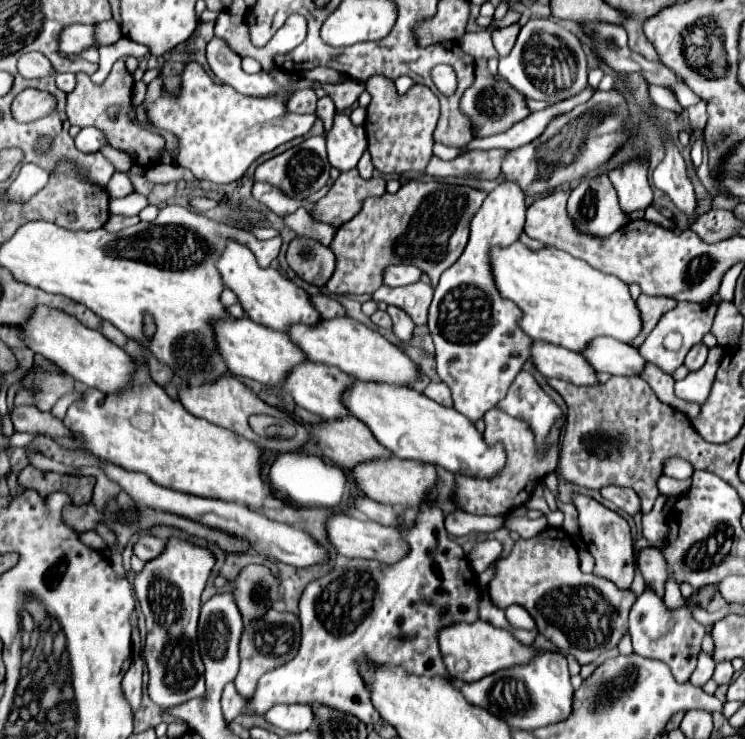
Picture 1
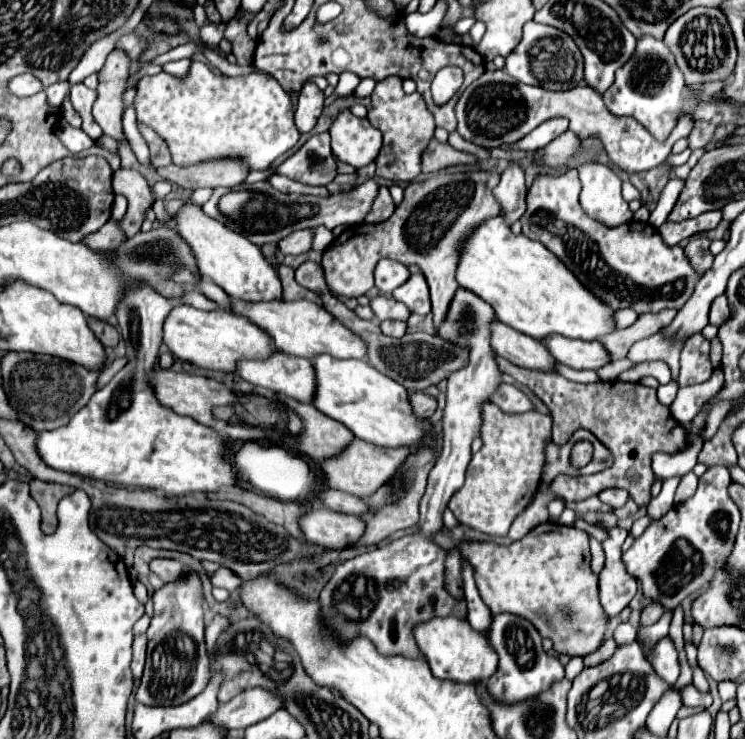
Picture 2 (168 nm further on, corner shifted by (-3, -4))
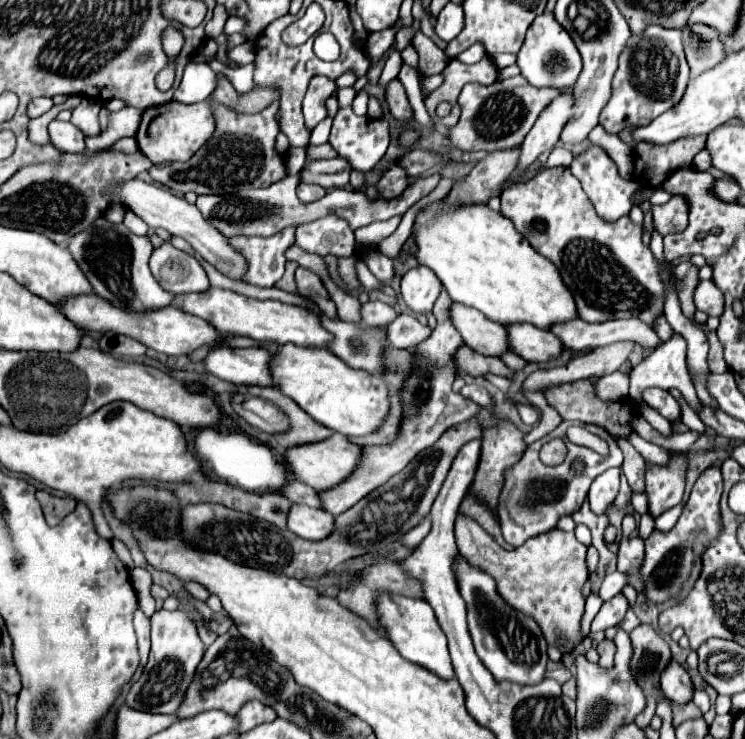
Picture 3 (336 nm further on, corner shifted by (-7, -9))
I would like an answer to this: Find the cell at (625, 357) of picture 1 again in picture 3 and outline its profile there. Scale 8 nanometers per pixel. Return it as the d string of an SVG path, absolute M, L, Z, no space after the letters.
M515 324L515 328L507 328L507 332L511 350L527 362L549 362L565 348L551 330L541 330L533 324Z

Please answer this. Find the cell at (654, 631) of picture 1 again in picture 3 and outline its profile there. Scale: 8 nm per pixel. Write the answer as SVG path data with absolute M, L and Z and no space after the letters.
M671 660L661 672L661 688L671 702L687 704L693 698L693 682L677 660Z

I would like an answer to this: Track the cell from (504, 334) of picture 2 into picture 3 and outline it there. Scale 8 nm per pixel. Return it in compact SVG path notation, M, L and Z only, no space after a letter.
M453 304L451 318L455 328L461 332L463 342L475 348L475 352L485 356L501 356L505 352L511 352L507 328L495 324L479 310L467 308L463 304Z

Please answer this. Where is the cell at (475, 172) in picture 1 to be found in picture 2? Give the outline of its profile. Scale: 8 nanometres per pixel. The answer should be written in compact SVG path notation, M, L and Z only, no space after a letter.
M431 139L427 149L421 155L421 169L423 173L433 173L439 169L445 169L449 165L459 165L459 163L473 163L475 157L465 151L453 149L449 143L439 143L437 139Z

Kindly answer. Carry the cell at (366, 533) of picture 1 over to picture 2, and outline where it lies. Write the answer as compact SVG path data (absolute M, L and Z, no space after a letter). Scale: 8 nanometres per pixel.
M309 509L299 519L299 527L307 541L339 551L347 545L353 545L355 539L359 539L365 531L365 525L359 521L359 517L329 509Z

